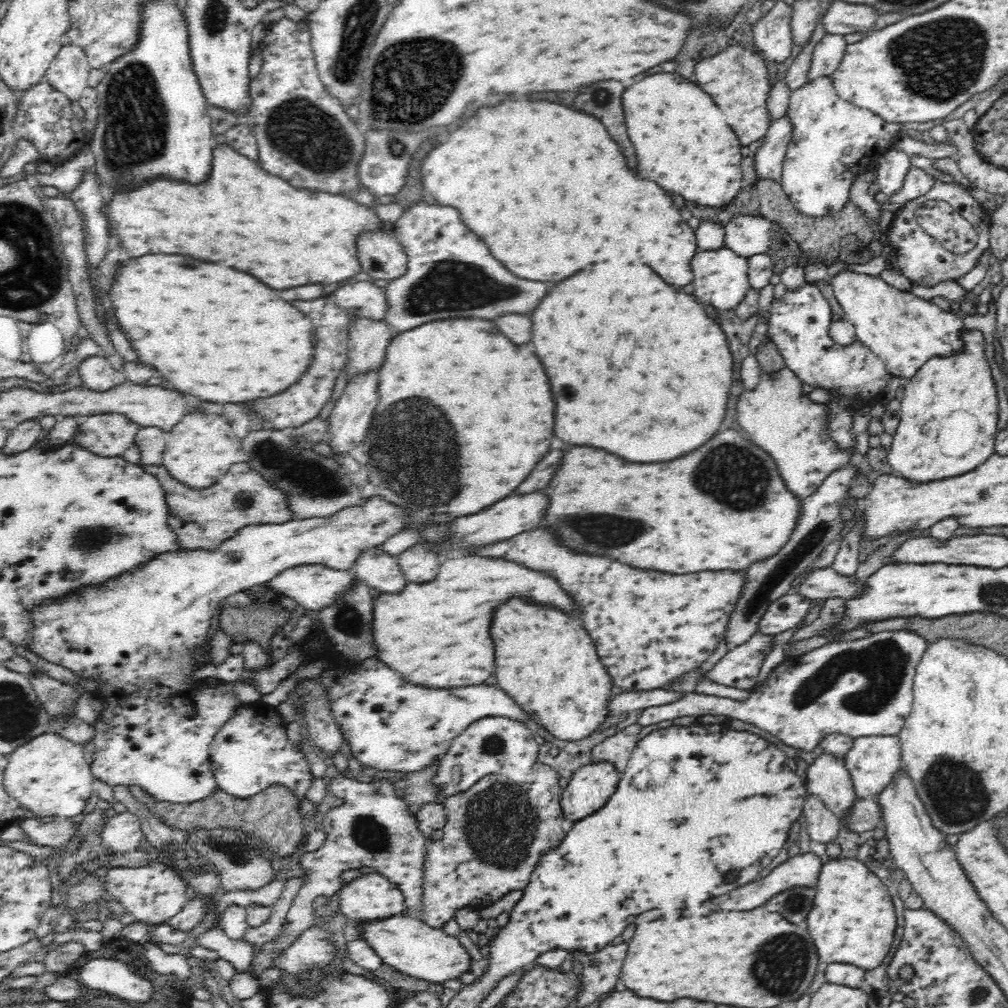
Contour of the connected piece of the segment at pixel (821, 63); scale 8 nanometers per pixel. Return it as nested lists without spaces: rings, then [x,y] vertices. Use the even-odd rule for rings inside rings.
[[[825,31],[820,44],[814,50],[814,68],[810,79],[818,75],[832,74],[845,60],[849,40],[846,35]]]

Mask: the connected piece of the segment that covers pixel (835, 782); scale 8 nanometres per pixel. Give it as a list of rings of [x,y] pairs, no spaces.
[[[822,753],[806,770],[807,794],[820,796],[827,808],[839,817],[858,800],[850,771],[838,755]]]

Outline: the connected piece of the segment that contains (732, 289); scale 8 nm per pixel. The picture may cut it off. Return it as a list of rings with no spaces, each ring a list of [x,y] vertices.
[[[724,244],[715,249],[698,249],[692,257],[694,271],[692,282],[696,295],[716,310],[734,309],[738,302],[744,300],[749,283],[749,264],[745,256],[738,254],[733,248]]]

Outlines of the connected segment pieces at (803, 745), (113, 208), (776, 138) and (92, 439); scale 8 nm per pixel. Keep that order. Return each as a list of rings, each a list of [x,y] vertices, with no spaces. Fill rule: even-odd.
[[[914,629],[874,632],[860,640],[845,639],[826,642],[822,646],[806,651],[804,654],[784,659],[776,666],[764,688],[752,691],[752,696],[744,702],[730,698],[708,696],[686,689],[682,696],[672,702],[644,708],[638,722],[644,726],[662,720],[674,720],[680,716],[699,717],[704,714],[728,715],[751,723],[762,730],[780,738],[784,744],[801,750],[813,750],[819,740],[827,734],[854,737],[894,736],[905,727],[913,708],[913,684],[915,668],[930,642]]]
[[[227,142],[216,143],[213,152],[214,168],[210,170],[210,174],[204,182],[188,182],[188,180],[170,178],[170,176],[154,176],[154,178],[144,178],[136,184],[118,186],[114,190],[114,194],[100,208],[100,212],[108,218],[108,234],[112,238],[116,238],[124,250],[132,252],[132,258],[142,258],[146,254],[188,254],[188,256],[196,256],[196,258],[210,260],[210,262],[224,262],[226,266],[234,266],[234,268],[242,268],[246,272],[252,272],[254,276],[258,276],[260,280],[270,284],[272,288],[292,288],[292,286],[300,286],[300,284],[308,284],[308,282],[334,282],[334,280],[348,278],[352,274],[356,275],[359,262],[356,260],[354,238],[364,227],[378,227],[378,224],[382,223],[373,209],[357,203],[350,196],[344,196],[344,193],[332,194],[332,192],[322,192],[322,190],[294,188],[286,180],[262,170],[256,160],[238,152]]]
[[[790,113],[776,117],[763,138],[763,145],[755,153],[756,174],[761,177],[779,179],[788,150],[796,132],[796,121]]]
[[[102,413],[81,418],[82,428],[75,439],[105,457],[121,456],[136,442],[140,426],[120,413]]]

